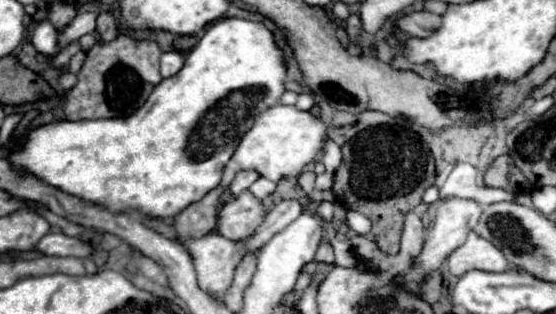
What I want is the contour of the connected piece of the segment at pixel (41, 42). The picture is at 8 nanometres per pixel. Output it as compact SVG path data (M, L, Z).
M48 19L38 23L38 27L32 33L32 45L36 47L36 51L54 55L54 33L56 33L56 27Z

